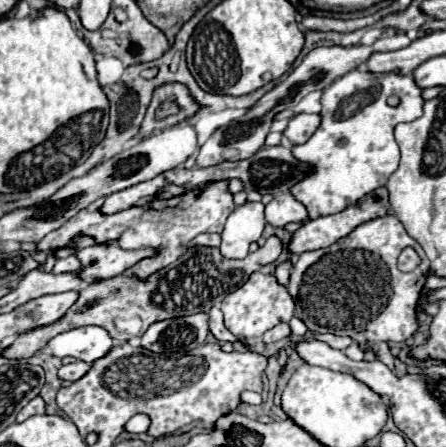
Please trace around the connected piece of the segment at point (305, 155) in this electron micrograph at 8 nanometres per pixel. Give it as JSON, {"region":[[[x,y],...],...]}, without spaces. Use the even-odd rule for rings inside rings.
{"region":[[[355,69],[323,91],[319,129],[307,143],[291,147],[291,153],[299,161],[315,165],[315,173],[291,189],[293,197],[307,207],[311,219],[339,213],[387,183],[399,165],[399,145],[393,137],[393,129],[397,123],[415,121],[423,103],[421,89],[411,81],[411,75],[399,77],[399,73],[371,77],[371,73]],[[389,95],[397,95],[401,105],[389,107]]]}

